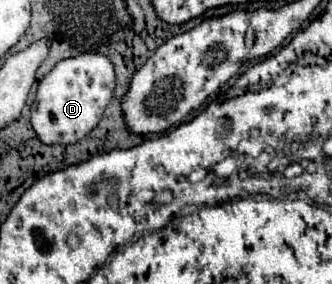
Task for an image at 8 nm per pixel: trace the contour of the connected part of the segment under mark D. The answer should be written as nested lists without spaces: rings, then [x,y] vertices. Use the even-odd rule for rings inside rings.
[[[86,54],[58,62],[44,76],[32,108],[32,128],[42,144],[76,144],[96,128],[102,112],[112,100],[114,68],[102,54]]]

